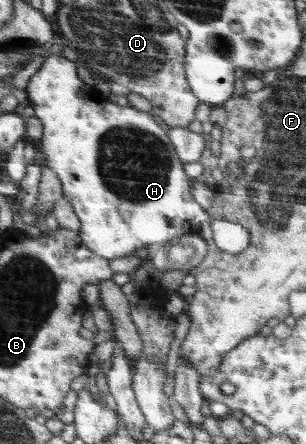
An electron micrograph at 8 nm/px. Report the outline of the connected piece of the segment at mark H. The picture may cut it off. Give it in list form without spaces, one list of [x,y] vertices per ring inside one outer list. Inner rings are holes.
[[[52,54],[46,56],[38,71],[32,76],[25,90],[27,100],[33,106],[36,118],[42,121],[44,126],[43,137],[37,147],[45,155],[46,167],[51,168],[61,180],[63,188],[63,197],[72,204],[77,216],[80,219],[81,226],[78,234],[82,237],[82,241],[87,247],[95,252],[98,256],[102,256],[109,261],[112,259],[124,258],[130,256],[139,248],[148,247],[151,244],[168,244],[172,239],[182,235],[199,233],[204,223],[210,222],[211,218],[206,210],[204,210],[194,198],[190,196],[190,180],[182,170],[182,163],[178,160],[174,152],[174,144],[170,144],[166,132],[152,120],[150,114],[140,110],[134,110],[133,107],[116,106],[108,100],[100,100],[98,102],[98,90],[94,90],[92,86],[84,84],[78,76],[76,76],[76,66],[74,62],[62,58],[62,55]]]

